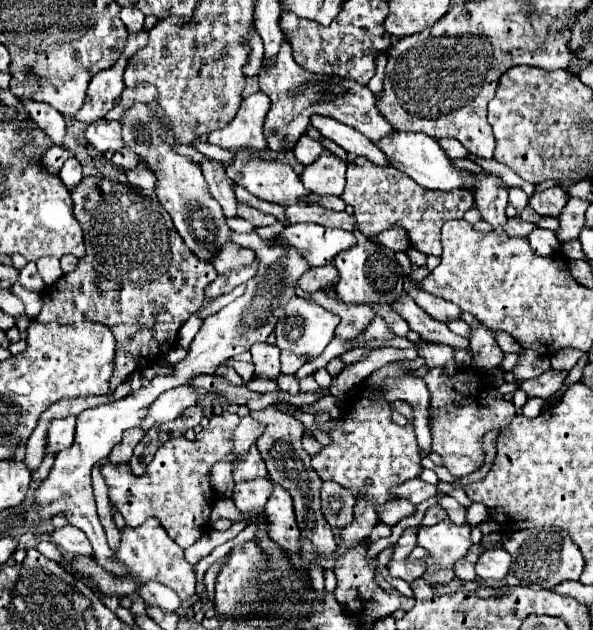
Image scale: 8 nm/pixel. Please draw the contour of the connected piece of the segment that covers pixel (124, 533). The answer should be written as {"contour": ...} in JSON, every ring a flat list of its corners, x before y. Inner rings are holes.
{"contour":[[148,517,140,527,128,527,124,525,120,529,120,545,114,551,114,559,126,565,126,575,114,575,102,569,94,555,72,555,68,561,70,569,82,577,88,577,96,583,98,591,108,597,132,597,138,593,138,587,148,581,158,581,178,593,182,601,190,599,194,595,194,571,192,565,184,559,184,551,168,537,166,529,162,529,160,521,156,517]]}

